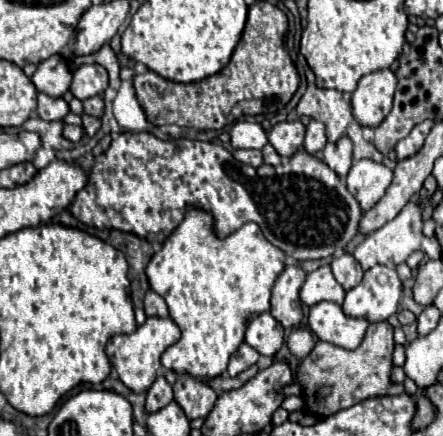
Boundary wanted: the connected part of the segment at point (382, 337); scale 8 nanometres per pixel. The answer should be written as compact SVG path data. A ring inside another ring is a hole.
M388 322L370 324L362 344L356 350L346 350L328 342L316 342L314 350L302 360L302 366L298 370L298 382L304 386L304 394L306 394L306 408L314 416L326 418L372 396L402 394L404 386L390 382L392 352L394 352L394 340L392 340L392 326ZM322 370L326 372L326 392L322 392L324 390Z

